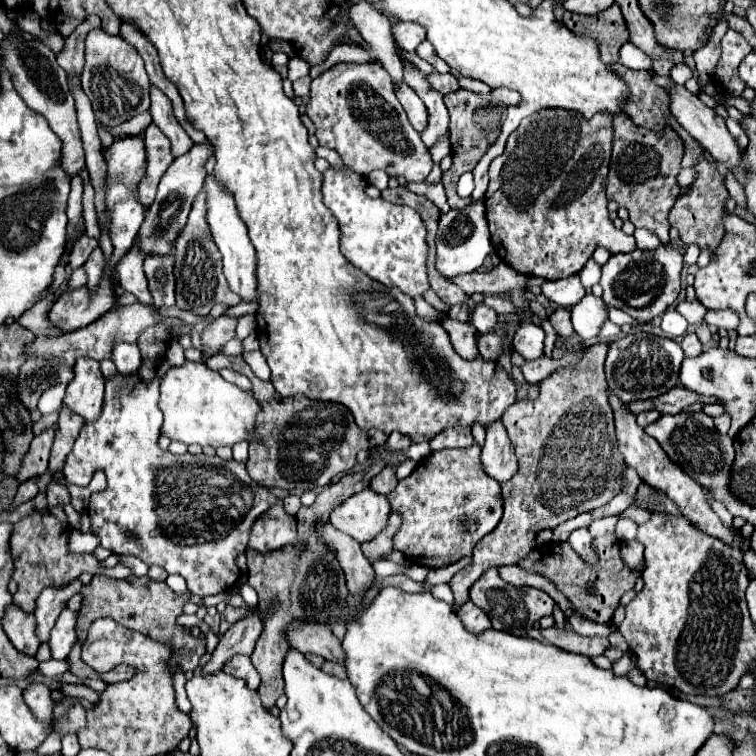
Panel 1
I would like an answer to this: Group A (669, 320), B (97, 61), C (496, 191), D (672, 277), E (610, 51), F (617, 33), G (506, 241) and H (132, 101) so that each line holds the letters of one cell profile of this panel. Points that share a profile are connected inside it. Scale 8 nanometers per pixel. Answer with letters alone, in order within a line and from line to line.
A
B H
C G
D
E F

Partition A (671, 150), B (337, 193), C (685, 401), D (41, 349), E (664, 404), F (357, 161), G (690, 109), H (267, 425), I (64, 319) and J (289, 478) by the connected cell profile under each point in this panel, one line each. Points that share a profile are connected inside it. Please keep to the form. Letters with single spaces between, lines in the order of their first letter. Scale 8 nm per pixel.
A
B
C E
D
F
G
H J
I

